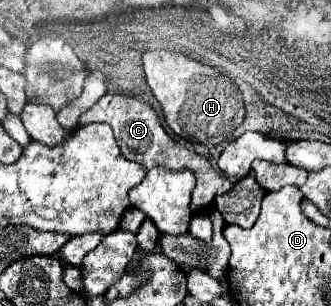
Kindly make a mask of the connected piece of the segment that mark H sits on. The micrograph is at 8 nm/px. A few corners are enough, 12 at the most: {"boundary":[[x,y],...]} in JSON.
{"boundary":[[175,51],[143,55],[165,121],[227,143],[245,119],[235,81]]}

